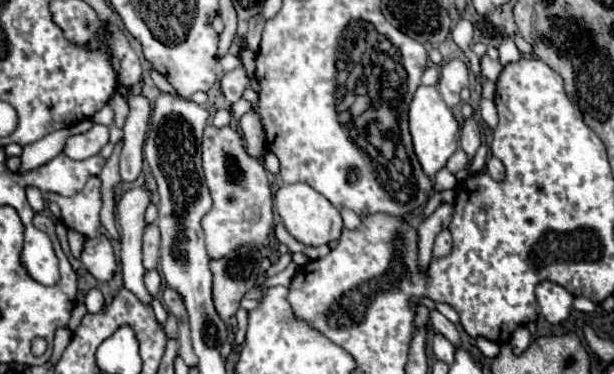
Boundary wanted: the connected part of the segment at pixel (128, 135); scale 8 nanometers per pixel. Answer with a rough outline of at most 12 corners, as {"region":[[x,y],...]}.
{"region":[[129,97],[123,127],[121,179],[135,181],[143,165],[143,143],[151,105]]}

